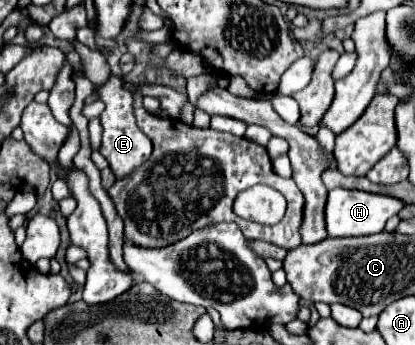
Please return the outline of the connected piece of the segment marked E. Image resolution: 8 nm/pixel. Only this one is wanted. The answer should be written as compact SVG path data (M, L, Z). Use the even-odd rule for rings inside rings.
M111 76L111 80L99 88L101 100L105 104L105 110L101 112L101 126L103 126L103 144L101 144L101 154L107 158L113 174L117 178L125 178L127 174L131 174L131 170L135 170L137 166L141 166L149 156L151 156L151 140L139 130L137 122L135 122L135 114L133 114L133 96L131 92L127 92L121 86L121 78Z

